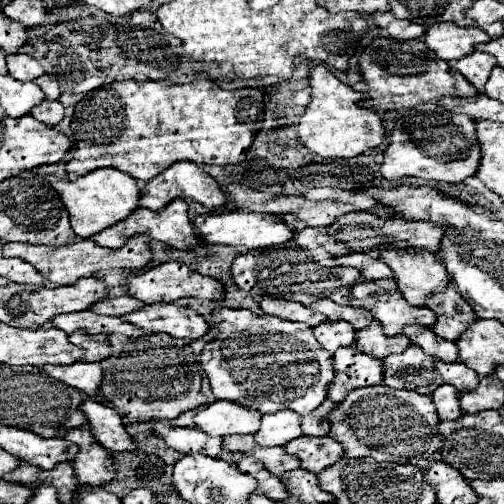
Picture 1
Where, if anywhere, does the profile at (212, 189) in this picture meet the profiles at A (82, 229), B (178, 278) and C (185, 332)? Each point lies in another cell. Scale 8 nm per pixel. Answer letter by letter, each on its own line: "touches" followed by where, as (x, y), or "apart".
A: touches (140, 196)
B: apart
C: apart

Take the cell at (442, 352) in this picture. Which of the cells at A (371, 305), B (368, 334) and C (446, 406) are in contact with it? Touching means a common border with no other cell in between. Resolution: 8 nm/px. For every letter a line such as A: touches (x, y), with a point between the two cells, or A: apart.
A: touches (416, 324)
B: touches (408, 337)
C: apart

